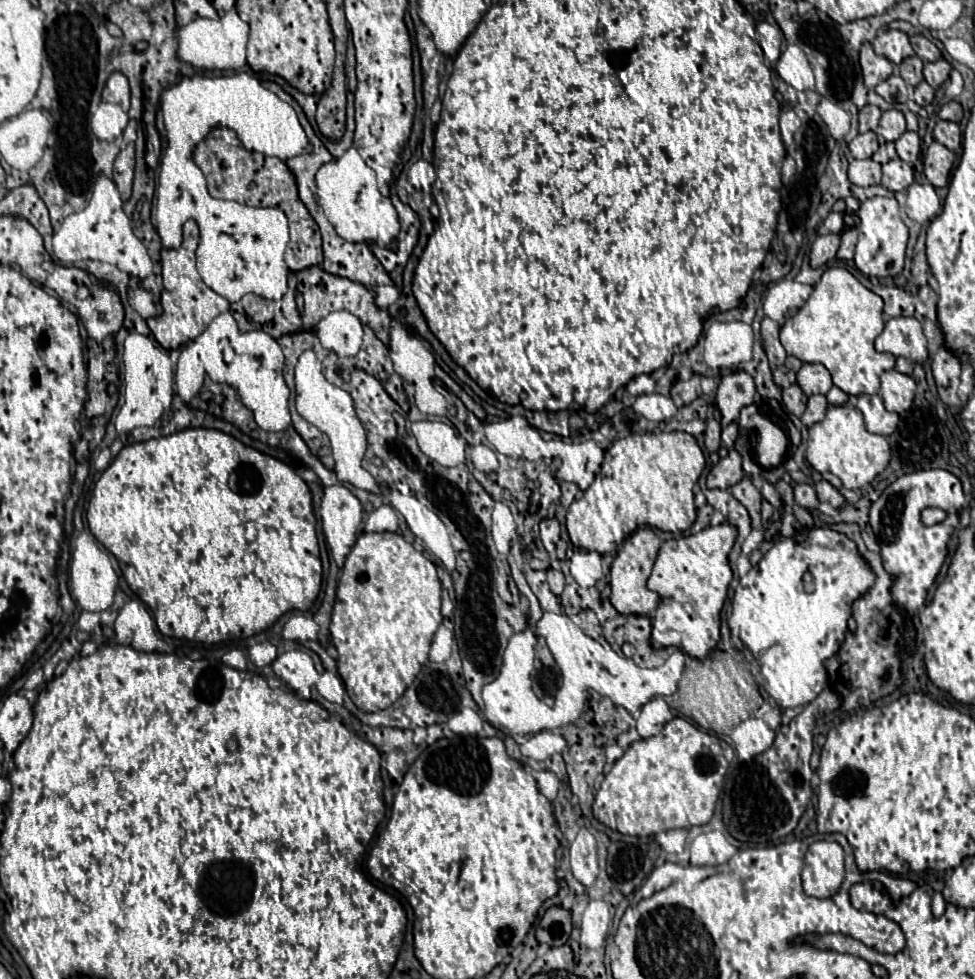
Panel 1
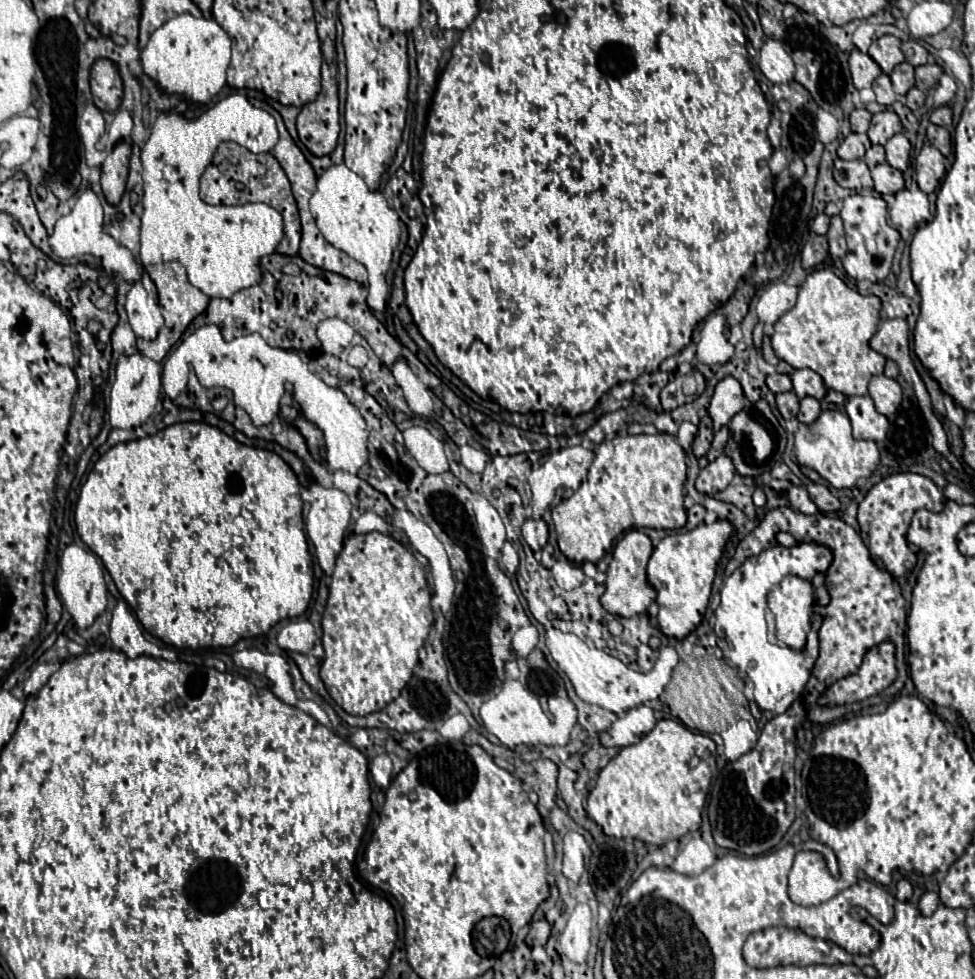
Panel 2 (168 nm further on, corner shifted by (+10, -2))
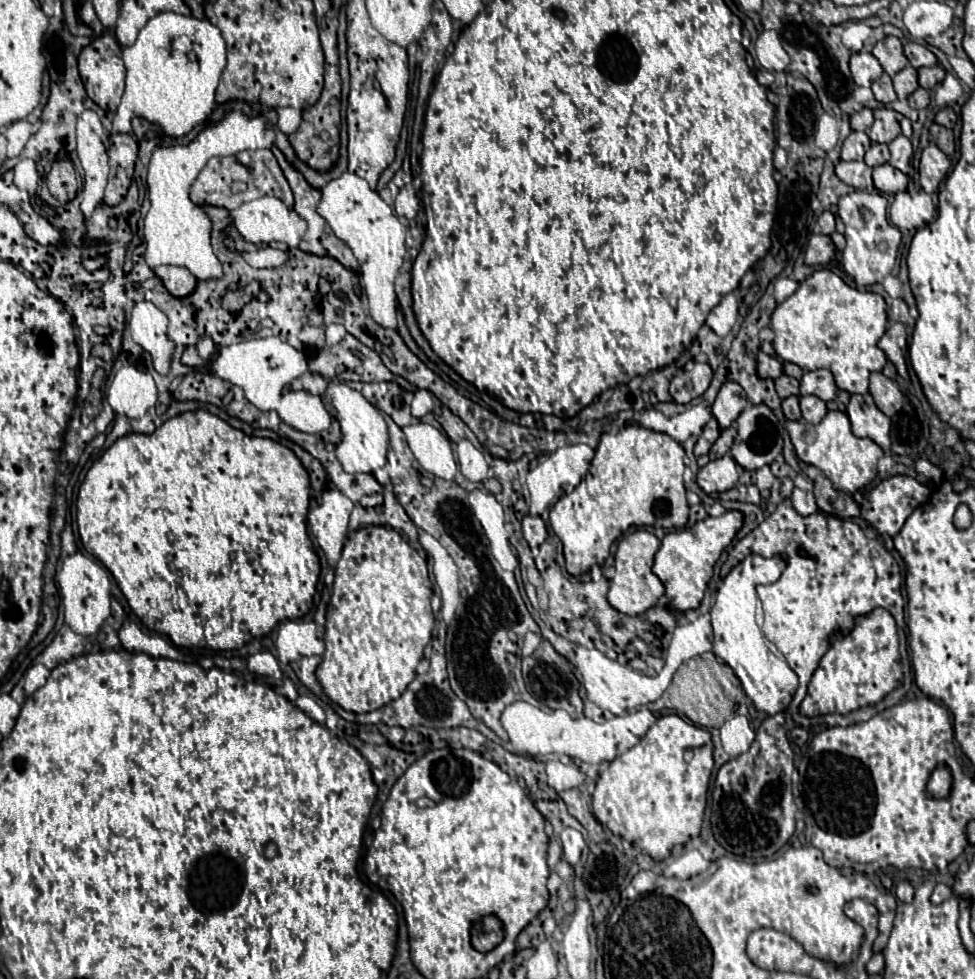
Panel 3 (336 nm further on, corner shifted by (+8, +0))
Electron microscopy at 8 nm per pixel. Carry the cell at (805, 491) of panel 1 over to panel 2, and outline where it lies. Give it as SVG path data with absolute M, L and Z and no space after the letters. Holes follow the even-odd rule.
M792 486L788 490L788 500L790 500L790 506L800 510L802 514L814 514L816 512L816 504L810 500L806 488L802 488L802 486Z

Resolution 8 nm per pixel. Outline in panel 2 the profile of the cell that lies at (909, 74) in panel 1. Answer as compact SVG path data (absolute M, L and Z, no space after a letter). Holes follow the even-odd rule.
M908 62L898 64L890 72L890 80L892 80L892 86L894 86L896 94L906 94L914 86L914 66L908 64Z

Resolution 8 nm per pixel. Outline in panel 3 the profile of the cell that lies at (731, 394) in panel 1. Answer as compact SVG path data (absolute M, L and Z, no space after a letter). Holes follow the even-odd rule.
M736 382L722 384L716 402L712 406L712 414L718 420L720 430L732 426L738 414L744 410L744 406L746 406L746 392L742 390L742 386L738 386Z

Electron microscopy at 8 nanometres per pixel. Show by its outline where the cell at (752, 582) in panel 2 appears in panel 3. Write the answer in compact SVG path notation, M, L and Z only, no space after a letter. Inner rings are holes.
M758 554L746 556L738 566L730 570L730 574L722 580L722 586L718 588L716 602L710 610L712 616L712 630L714 630L714 654L722 658L734 674L740 678L742 688L746 696L754 702L756 710L762 710L766 714L778 714L784 712L784 708L790 704L796 688L798 688L798 676L782 656L776 656L766 646L766 638L762 636L754 612L758 604L756 586L758 584L772 584L780 578L786 562L782 558L762 558Z

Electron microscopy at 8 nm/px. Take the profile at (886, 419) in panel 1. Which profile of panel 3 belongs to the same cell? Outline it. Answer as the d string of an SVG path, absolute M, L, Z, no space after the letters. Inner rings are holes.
M854 394L846 414L858 438L872 438L884 452L890 452L890 418L878 410L870 394Z

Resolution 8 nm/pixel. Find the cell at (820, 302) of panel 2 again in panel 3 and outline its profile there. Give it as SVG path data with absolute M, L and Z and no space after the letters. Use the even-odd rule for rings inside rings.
M816 270L804 282L800 282L798 290L776 306L772 314L770 328L774 330L774 350L778 358L784 362L798 364L804 372L826 368L834 374L836 386L850 394L866 394L868 392L868 376L874 370L882 370L886 364L886 354L876 346L878 338L882 338L886 330L886 302L880 294L874 292L858 292L850 288L842 278L838 278L830 270Z

